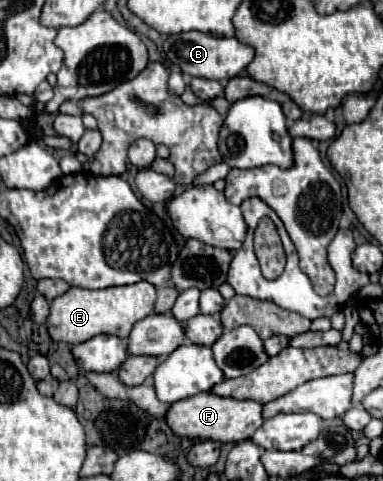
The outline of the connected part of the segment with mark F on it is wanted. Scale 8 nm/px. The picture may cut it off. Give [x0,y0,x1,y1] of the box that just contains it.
[166,392,264,442]

